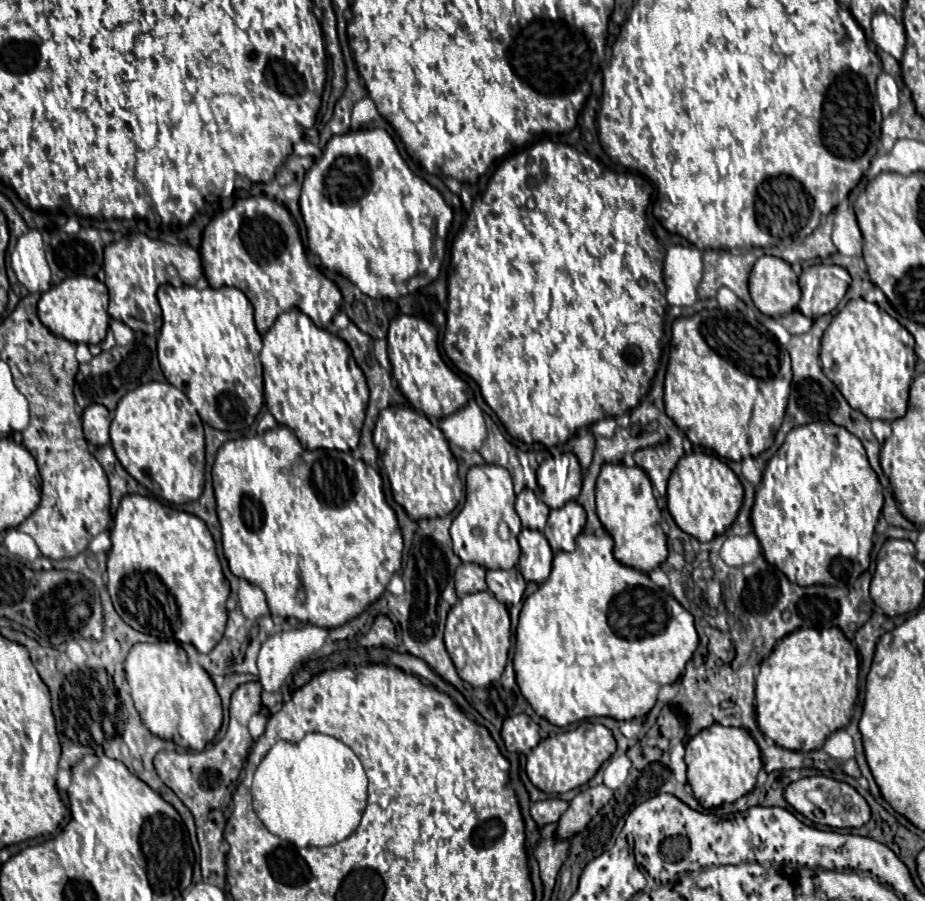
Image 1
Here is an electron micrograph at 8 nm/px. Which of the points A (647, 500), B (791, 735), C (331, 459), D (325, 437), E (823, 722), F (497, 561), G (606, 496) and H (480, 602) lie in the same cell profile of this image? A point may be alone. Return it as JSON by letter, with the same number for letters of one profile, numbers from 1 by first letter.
{"A":1,"B":2,"C":3,"D":4,"E":2,"F":5,"G":1,"H":6}

